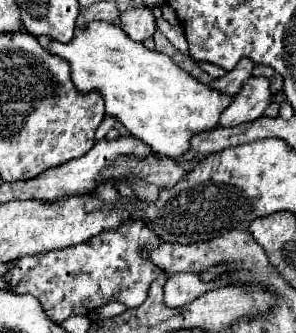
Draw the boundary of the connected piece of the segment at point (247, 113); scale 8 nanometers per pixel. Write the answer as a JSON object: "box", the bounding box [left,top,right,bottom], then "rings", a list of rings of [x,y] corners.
{"box":[220,77,270,127],"rings":[[[248,77],[242,89],[234,95],[230,105],[220,115],[220,127],[236,127],[240,123],[262,117],[270,105],[270,83],[264,77]]]}

